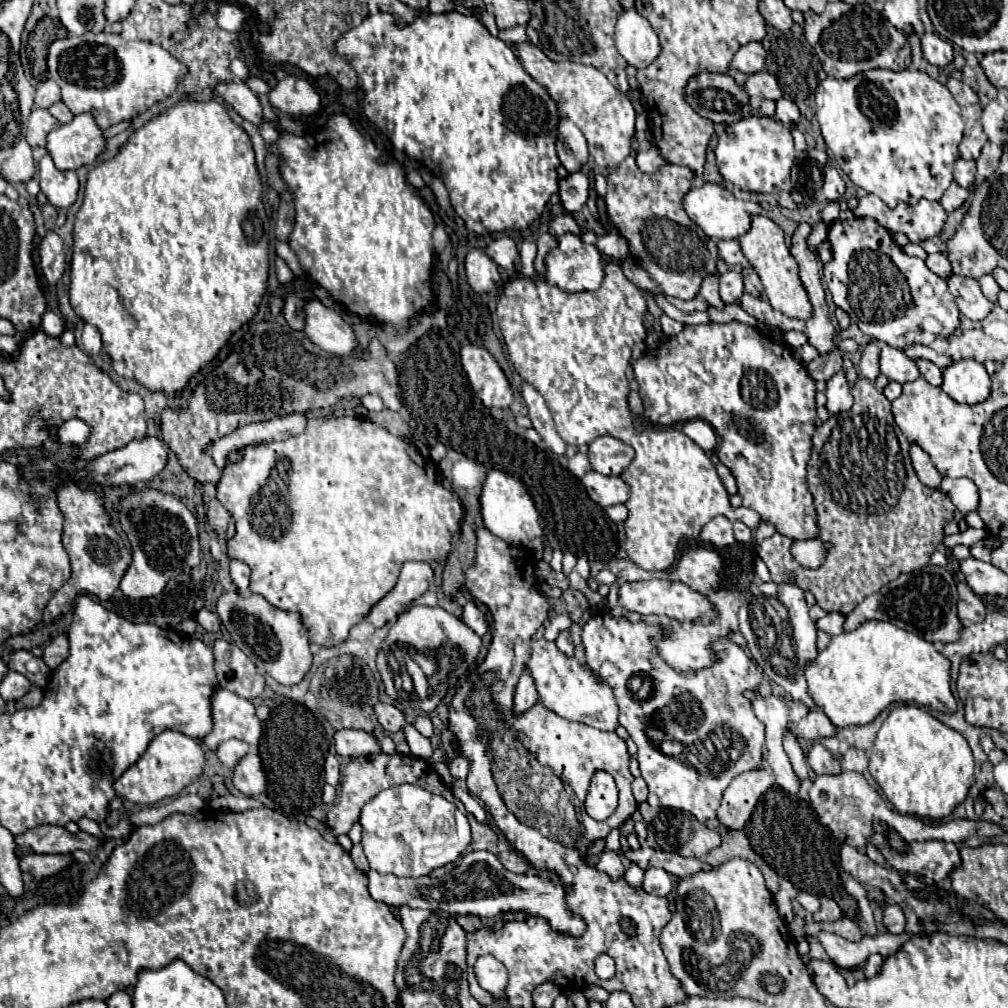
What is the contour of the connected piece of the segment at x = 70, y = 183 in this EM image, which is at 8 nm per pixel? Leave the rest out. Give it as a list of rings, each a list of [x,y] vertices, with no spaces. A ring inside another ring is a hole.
[[[45,155],[39,163],[39,183],[41,193],[49,199],[53,207],[69,207],[77,199],[79,191],[77,173],[55,169],[49,155]]]

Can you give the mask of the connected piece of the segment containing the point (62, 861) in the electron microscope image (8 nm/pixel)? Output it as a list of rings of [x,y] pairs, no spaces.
[[[31,853],[31,855],[25,855],[19,859],[21,871],[31,873],[35,879],[57,875],[71,863],[75,863],[71,855],[35,855],[35,853]]]

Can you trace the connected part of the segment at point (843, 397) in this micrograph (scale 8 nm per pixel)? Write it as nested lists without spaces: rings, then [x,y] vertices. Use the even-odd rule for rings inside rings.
[[[839,371],[837,375],[833,375],[827,381],[827,409],[829,413],[839,413],[839,411],[849,411],[851,409],[851,387],[847,383],[847,377],[843,371]]]

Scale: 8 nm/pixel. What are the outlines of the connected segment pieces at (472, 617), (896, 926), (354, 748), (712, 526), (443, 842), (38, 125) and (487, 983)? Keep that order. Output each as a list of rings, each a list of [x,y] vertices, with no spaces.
[[[467,601],[467,605],[463,605],[463,617],[461,617],[461,621],[463,621],[471,631],[475,631],[479,637],[483,637],[485,631],[487,631],[485,615],[483,615],[483,611],[479,611],[479,607],[477,607],[473,601]]]
[[[889,903],[883,909],[883,925],[889,933],[903,933],[905,931],[905,915],[897,903]]]
[[[339,729],[335,733],[335,749],[341,757],[369,757],[381,751],[381,745],[375,737],[357,729]]]
[[[723,515],[713,517],[713,519],[701,529],[701,541],[703,541],[705,545],[715,547],[715,549],[733,545],[735,539],[733,539],[731,521],[729,521],[727,517],[723,517]]]
[[[397,785],[381,791],[371,801],[365,803],[361,815],[357,819],[361,825],[361,845],[371,869],[379,871],[381,875],[393,873],[399,877],[423,877],[429,871],[453,863],[469,845],[471,829],[467,815],[461,813],[451,801],[425,791],[419,785]]]
[[[33,109],[31,117],[29,117],[29,125],[27,125],[27,133],[25,133],[25,139],[31,147],[37,147],[37,145],[43,145],[45,143],[45,137],[57,129],[61,123],[49,115],[45,109]]]
[[[483,955],[475,963],[475,977],[483,989],[487,989],[495,1001],[505,999],[507,969],[493,955]]]

